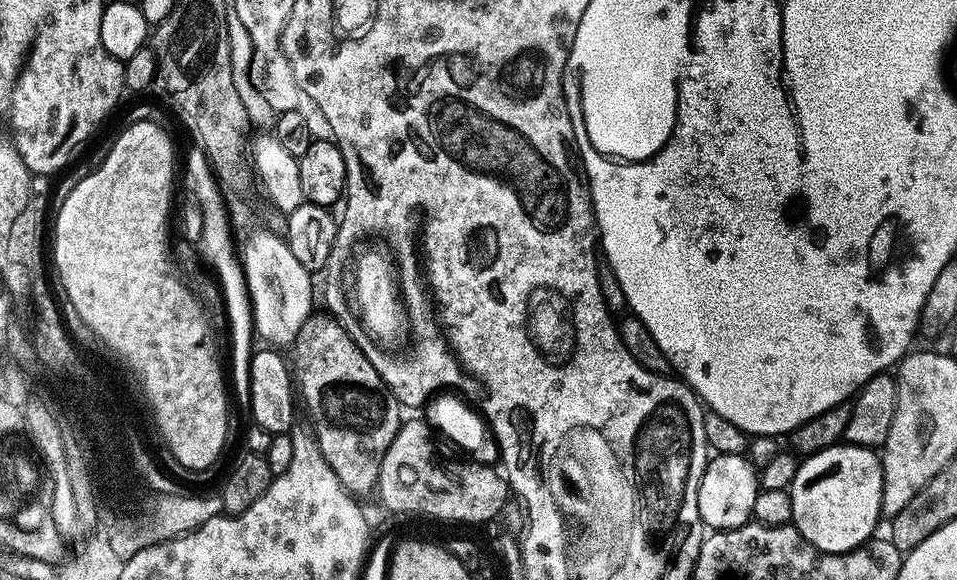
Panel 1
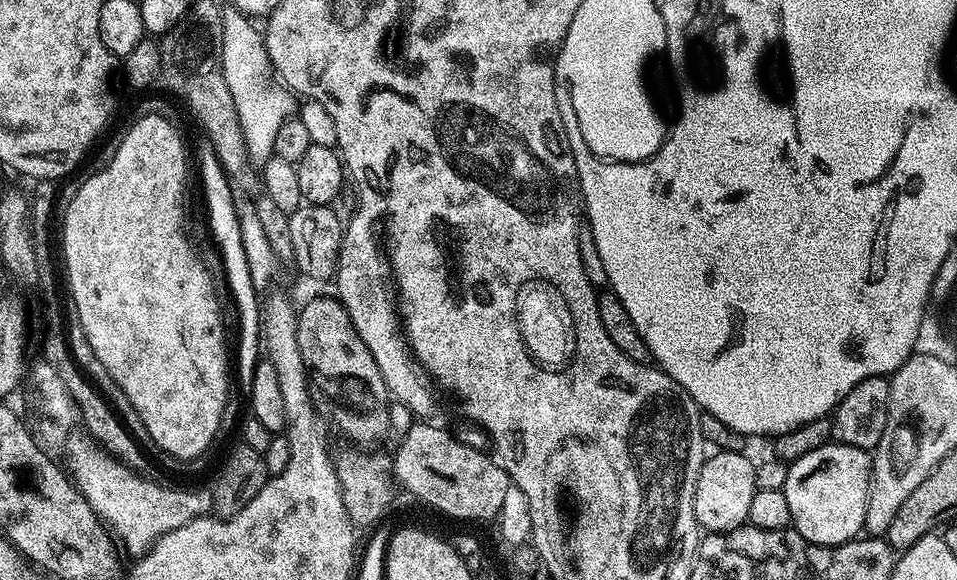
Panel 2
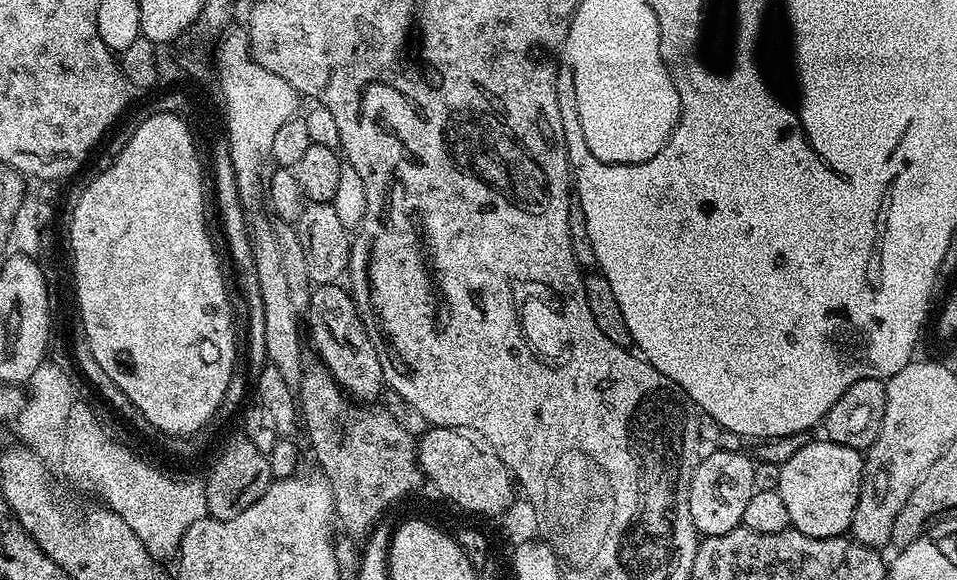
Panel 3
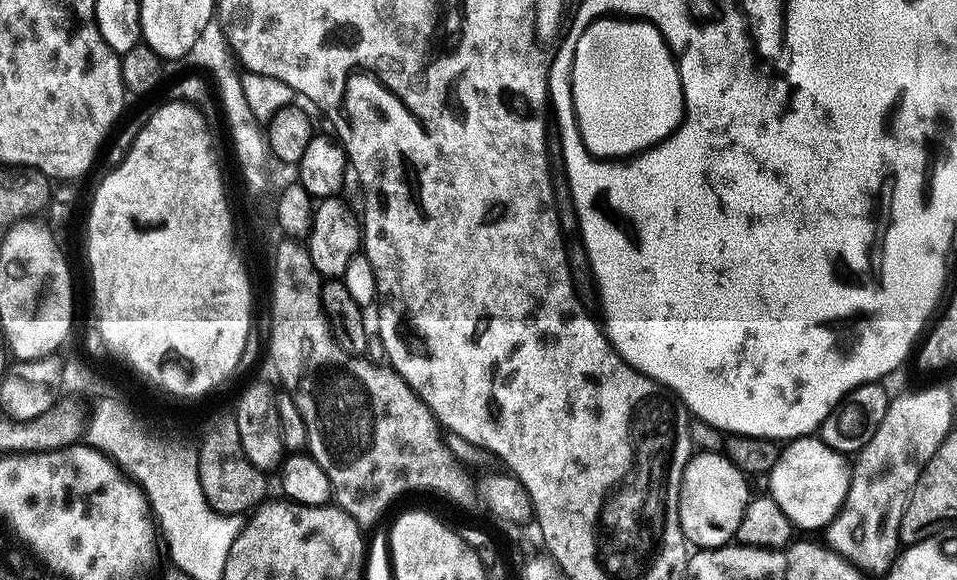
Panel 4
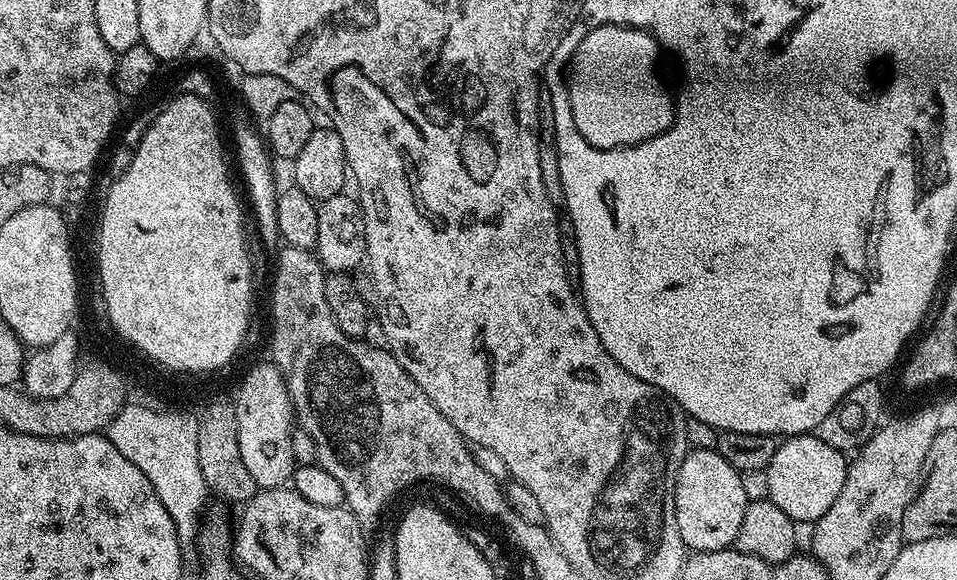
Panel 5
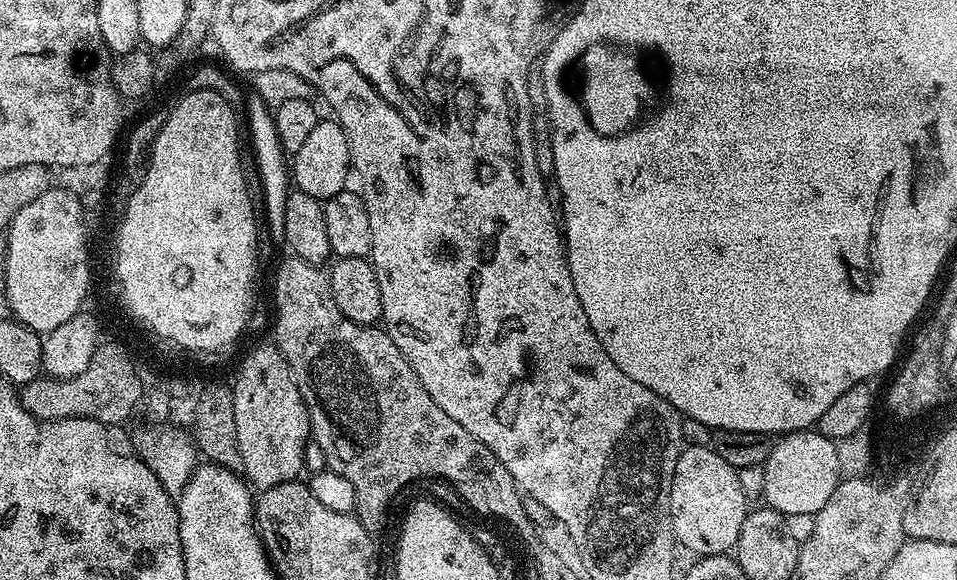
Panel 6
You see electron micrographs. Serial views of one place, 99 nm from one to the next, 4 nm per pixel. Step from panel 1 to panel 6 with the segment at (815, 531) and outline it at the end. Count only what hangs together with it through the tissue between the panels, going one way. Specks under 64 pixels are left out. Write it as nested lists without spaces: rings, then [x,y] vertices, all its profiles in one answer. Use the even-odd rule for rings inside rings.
[[[815,430],[790,432],[783,438],[777,439],[772,445],[770,458],[762,467],[763,503],[788,518],[815,517],[816,513],[822,510],[822,506],[830,502],[830,494],[834,494],[837,484],[842,479],[833,441]]]

